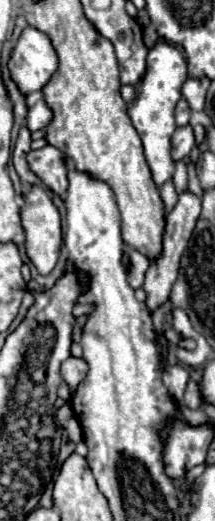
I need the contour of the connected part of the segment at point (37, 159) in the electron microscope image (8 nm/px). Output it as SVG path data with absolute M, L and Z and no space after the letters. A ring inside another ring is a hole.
M45 146L41 150L31 150L27 154L27 162L49 190L55 194L63 194L67 190L67 162L57 148Z

